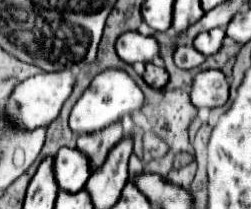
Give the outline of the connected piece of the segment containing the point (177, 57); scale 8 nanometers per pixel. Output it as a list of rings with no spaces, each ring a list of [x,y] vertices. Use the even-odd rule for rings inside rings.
[[[180,45],[174,53],[174,61],[180,69],[194,69],[204,63],[204,55],[198,53],[192,45]]]

